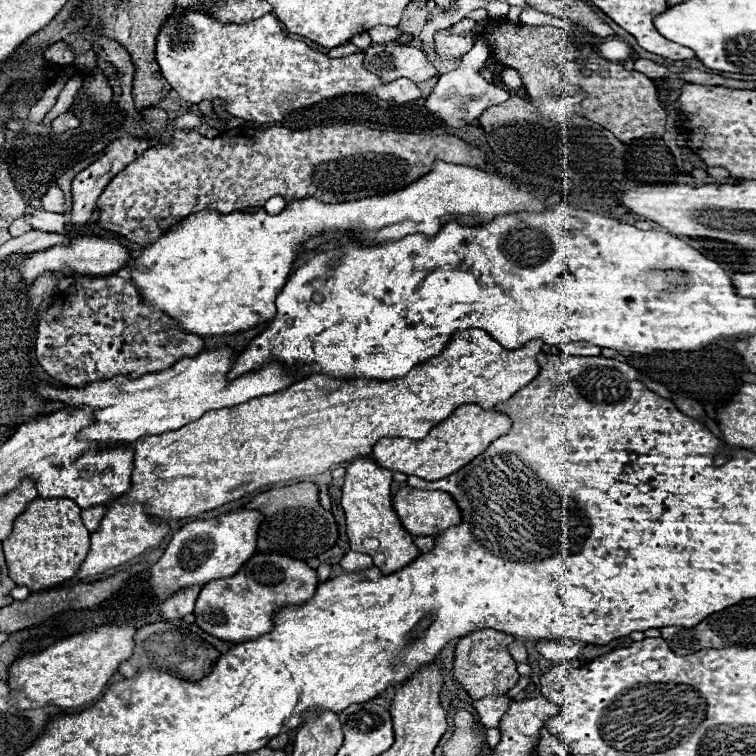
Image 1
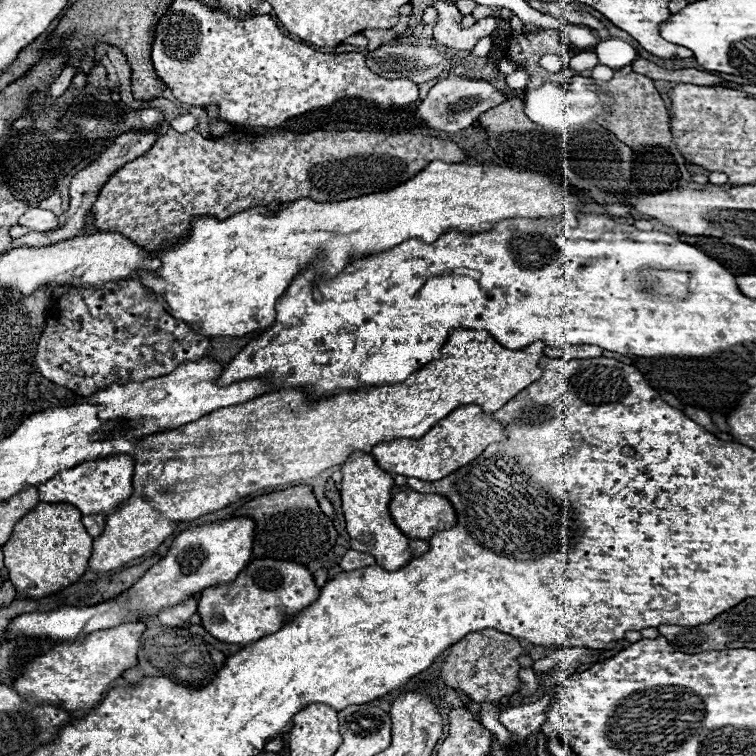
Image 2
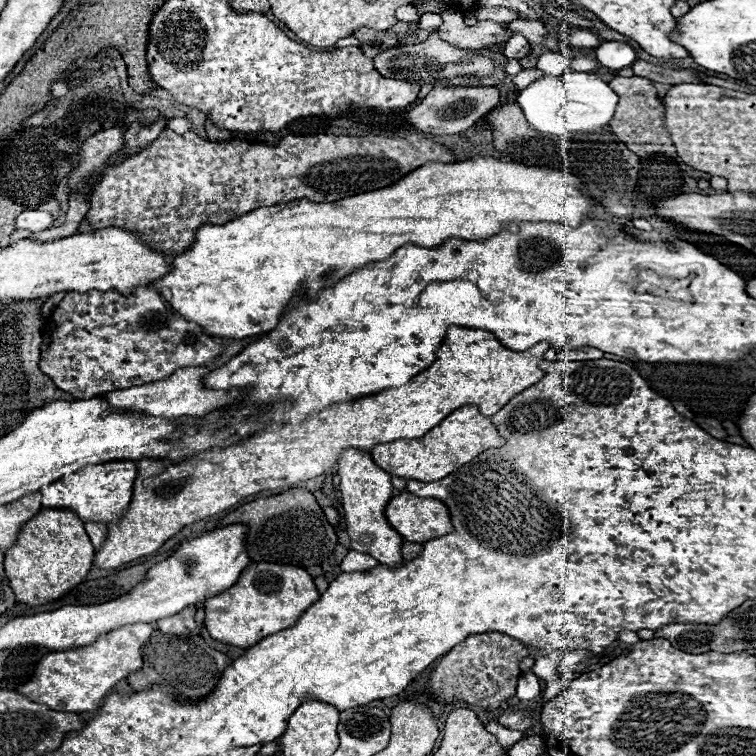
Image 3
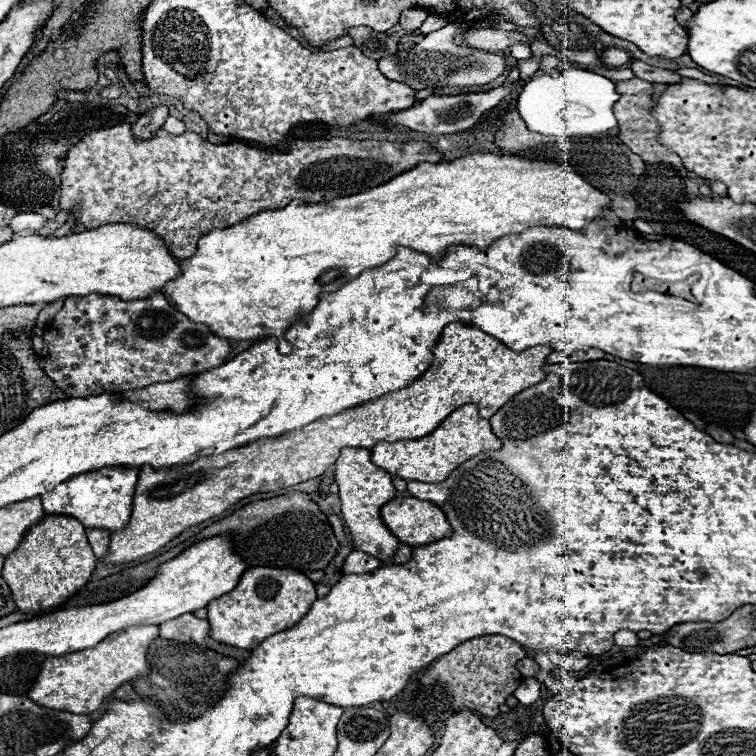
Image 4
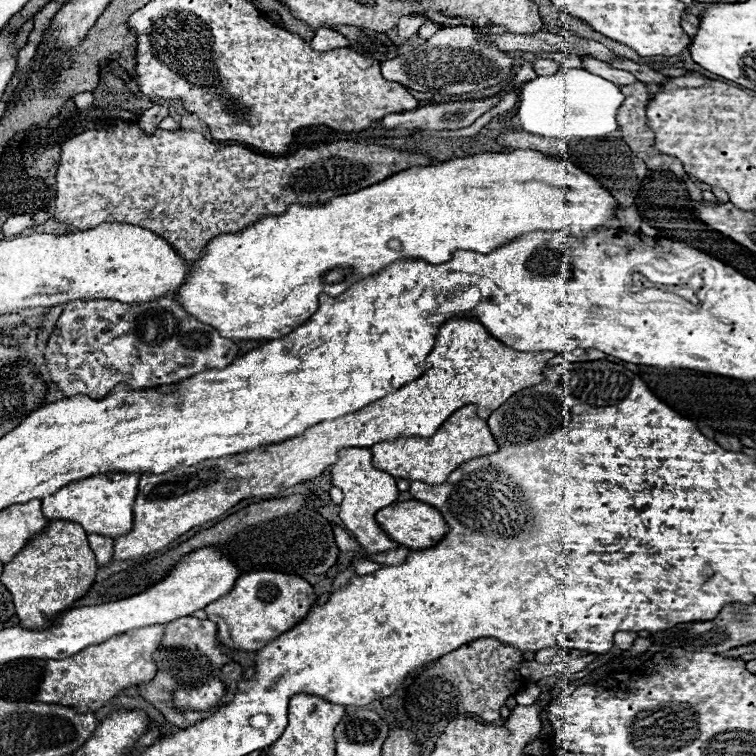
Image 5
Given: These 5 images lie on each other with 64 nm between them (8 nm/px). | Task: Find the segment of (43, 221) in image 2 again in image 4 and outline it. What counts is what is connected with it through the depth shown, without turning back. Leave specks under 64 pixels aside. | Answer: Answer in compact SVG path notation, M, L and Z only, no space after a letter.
M24 212L24 214L16 214L10 220L8 228L12 232L20 232L20 230L40 230L44 224L46 224L46 218L44 216L38 216L34 212Z

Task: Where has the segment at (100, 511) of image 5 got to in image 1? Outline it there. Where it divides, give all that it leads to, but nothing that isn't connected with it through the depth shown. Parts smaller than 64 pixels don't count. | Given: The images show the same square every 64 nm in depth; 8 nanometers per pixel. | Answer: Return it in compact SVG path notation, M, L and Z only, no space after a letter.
M98 450L98 454L82 454L78 462L70 462L62 470L54 470L50 478L42 478L36 482L36 490L40 498L70 498L82 510L92 506L108 506L122 494L130 490L130 476L132 476L132 460L134 450Z

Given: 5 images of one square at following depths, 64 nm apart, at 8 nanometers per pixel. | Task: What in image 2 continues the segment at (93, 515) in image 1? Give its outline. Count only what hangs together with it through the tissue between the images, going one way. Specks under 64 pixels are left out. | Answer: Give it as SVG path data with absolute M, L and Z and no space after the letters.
M98 514L98 518L82 518L82 524L86 526L86 530L88 530L88 534L92 536L92 538L98 538L100 534L102 534L102 530L104 530L104 520L106 518L102 518L100 514Z

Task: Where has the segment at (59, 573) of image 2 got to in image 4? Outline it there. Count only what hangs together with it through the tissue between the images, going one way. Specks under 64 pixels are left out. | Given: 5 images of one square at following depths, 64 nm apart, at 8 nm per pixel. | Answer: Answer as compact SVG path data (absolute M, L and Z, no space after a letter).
M44 518L38 526L30 528L22 544L6 558L2 578L12 590L14 602L20 612L40 618L52 608L68 602L82 586L90 582L96 568L96 556L86 540L86 528L74 518Z

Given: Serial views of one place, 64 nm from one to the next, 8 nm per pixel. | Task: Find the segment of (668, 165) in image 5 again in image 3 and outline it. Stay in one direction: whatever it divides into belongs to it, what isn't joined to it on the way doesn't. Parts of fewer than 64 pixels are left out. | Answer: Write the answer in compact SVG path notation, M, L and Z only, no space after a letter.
M616 76L610 82L610 86L620 96L620 102L616 106L616 114L610 122L618 140L624 142L640 158L648 158L654 154L662 154L662 156L676 154L670 138L666 136L664 122L662 122L662 102L656 98L656 88L652 86L652 82L646 78L640 78L640 76L632 76L632 78Z

